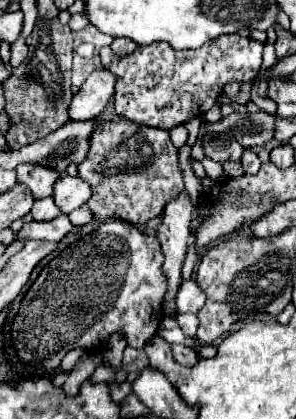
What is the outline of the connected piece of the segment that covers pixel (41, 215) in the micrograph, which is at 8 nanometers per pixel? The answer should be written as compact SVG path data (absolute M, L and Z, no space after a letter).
M42 198L42 200L36 200L34 206L32 206L32 216L34 220L42 222L42 220L52 220L54 216L58 216L60 210L56 208L54 200L52 198Z

